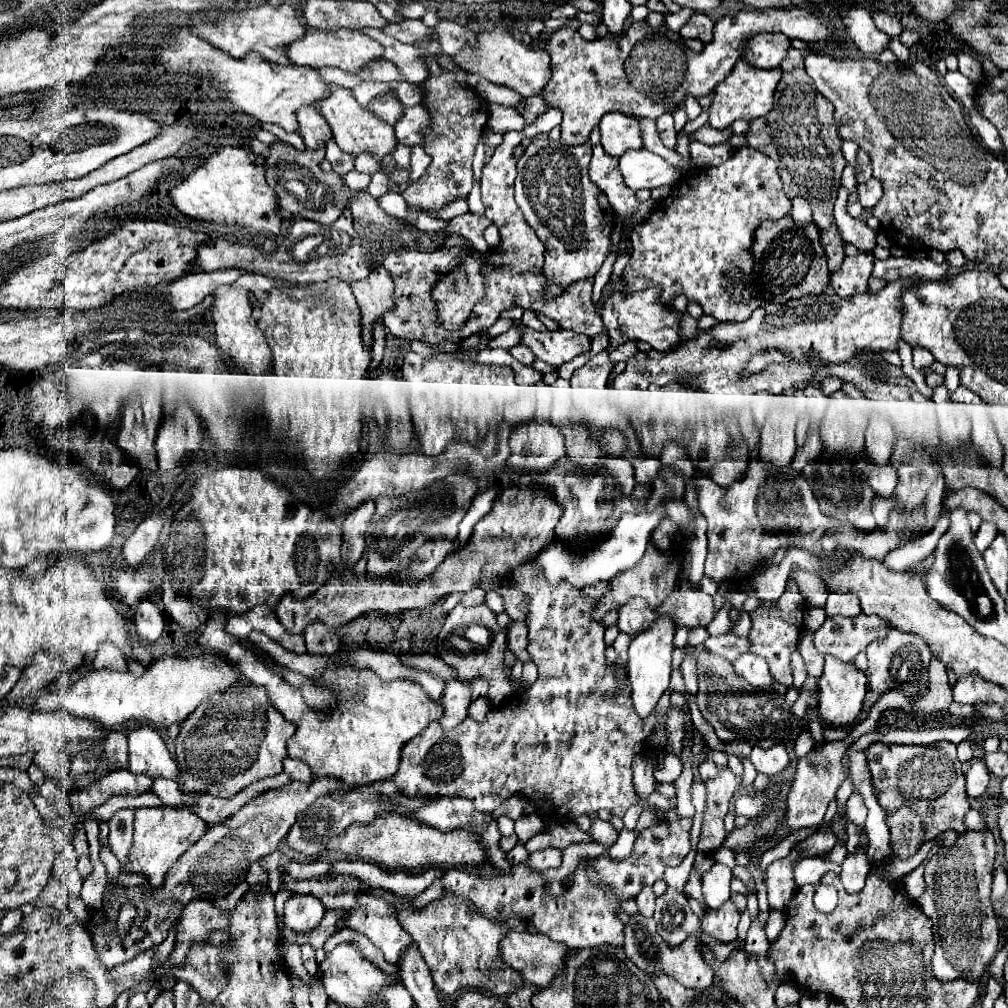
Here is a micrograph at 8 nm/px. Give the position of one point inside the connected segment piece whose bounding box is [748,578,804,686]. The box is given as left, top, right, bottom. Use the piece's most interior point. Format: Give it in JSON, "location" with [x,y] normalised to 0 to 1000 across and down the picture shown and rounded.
{"location":[770,621]}

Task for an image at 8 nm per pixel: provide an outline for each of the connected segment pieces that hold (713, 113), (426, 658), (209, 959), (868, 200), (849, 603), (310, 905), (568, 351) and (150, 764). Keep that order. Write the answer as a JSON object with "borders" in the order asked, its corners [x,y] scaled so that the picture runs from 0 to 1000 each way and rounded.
{"borders":[[[[738,60],[730,62],[728,69],[710,85],[710,95],[708,101],[702,109],[704,113],[704,125],[718,129],[722,127],[728,119],[748,119],[754,115],[760,115],[766,105],[768,105],[768,91],[772,85],[772,79],[776,77],[776,69],[774,67],[764,67],[764,69],[756,69],[756,67],[748,67],[744,63],[740,63]]],[[[399,649],[399,655],[407,661],[407,663],[415,663],[415,665],[421,665],[421,667],[429,667],[431,671],[438,673],[440,677],[442,675],[456,675],[452,665],[446,663],[437,651],[431,651],[431,649]]],[[[192,938],[187,948],[187,954],[190,958],[179,960],[175,964],[175,970],[190,976],[190,980],[196,982],[198,990],[212,992],[216,988],[218,980],[222,980],[222,976],[224,976],[224,968],[220,964],[216,964],[218,962],[216,948],[218,948],[216,940]]],[[[865,175],[863,179],[851,183],[849,190],[851,190],[851,200],[855,202],[855,206],[863,208],[863,206],[867,206],[867,204],[871,202],[871,198],[875,196],[875,183],[873,183],[871,177]]],[[[823,589],[819,597],[819,609],[821,611],[851,611],[855,607],[853,595],[843,589]]],[[[296,887],[282,899],[282,917],[296,927],[304,927],[319,915],[322,905],[323,901],[315,891]]],[[[520,323],[518,331],[520,331],[518,339],[530,349],[530,353],[548,363],[558,363],[560,359],[565,359],[567,355],[585,349],[587,339],[585,333],[571,331],[565,327],[530,329]]],[[[139,720],[127,728],[129,742],[129,766],[145,768],[153,772],[177,774],[177,758],[167,746],[161,730],[149,722]]]]}

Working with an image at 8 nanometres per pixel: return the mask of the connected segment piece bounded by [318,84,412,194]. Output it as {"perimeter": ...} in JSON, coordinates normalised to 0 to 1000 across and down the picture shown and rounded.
{"perimeter":[[[331,83],[331,85],[327,87],[327,95],[325,95],[323,99],[319,99],[319,101],[315,103],[315,107],[317,107],[319,115],[323,117],[323,121],[327,123],[327,127],[329,127],[329,131],[331,131],[331,141],[333,141],[341,151],[345,151],[347,155],[357,155],[359,151],[371,153],[371,157],[373,157],[375,163],[377,163],[377,169],[379,169],[379,171],[385,175],[385,179],[387,179],[387,188],[389,188],[389,190],[399,192],[399,190],[409,183],[409,181],[407,181],[407,171],[395,167],[391,159],[385,159],[385,155],[391,151],[391,147],[393,147],[393,143],[395,143],[393,133],[391,133],[391,127],[385,125],[377,115],[373,115],[365,105],[363,105],[363,107],[357,105],[357,103],[351,99],[351,95],[349,95],[347,89]]]}

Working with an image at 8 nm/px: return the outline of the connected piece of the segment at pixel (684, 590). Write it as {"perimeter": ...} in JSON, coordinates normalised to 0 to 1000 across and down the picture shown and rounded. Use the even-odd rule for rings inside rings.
{"perimeter":[[[677,577],[659,595],[659,599],[651,603],[651,607],[665,607],[673,621],[700,621],[706,617],[708,597],[706,591],[698,589],[694,583],[683,583],[683,579]]]}

